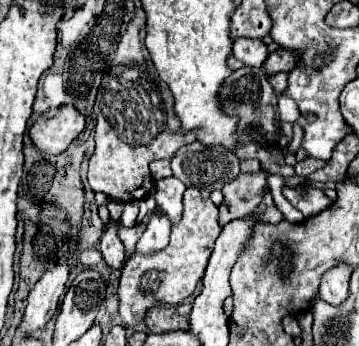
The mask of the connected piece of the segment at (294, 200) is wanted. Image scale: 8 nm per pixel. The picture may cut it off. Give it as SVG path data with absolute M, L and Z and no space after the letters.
M283 187L283 195L285 199L295 205L305 217L313 217L317 213L321 213L323 209L331 207L331 199L325 197L323 191L319 191L317 187L307 187L305 191L301 189L291 189L291 187Z

